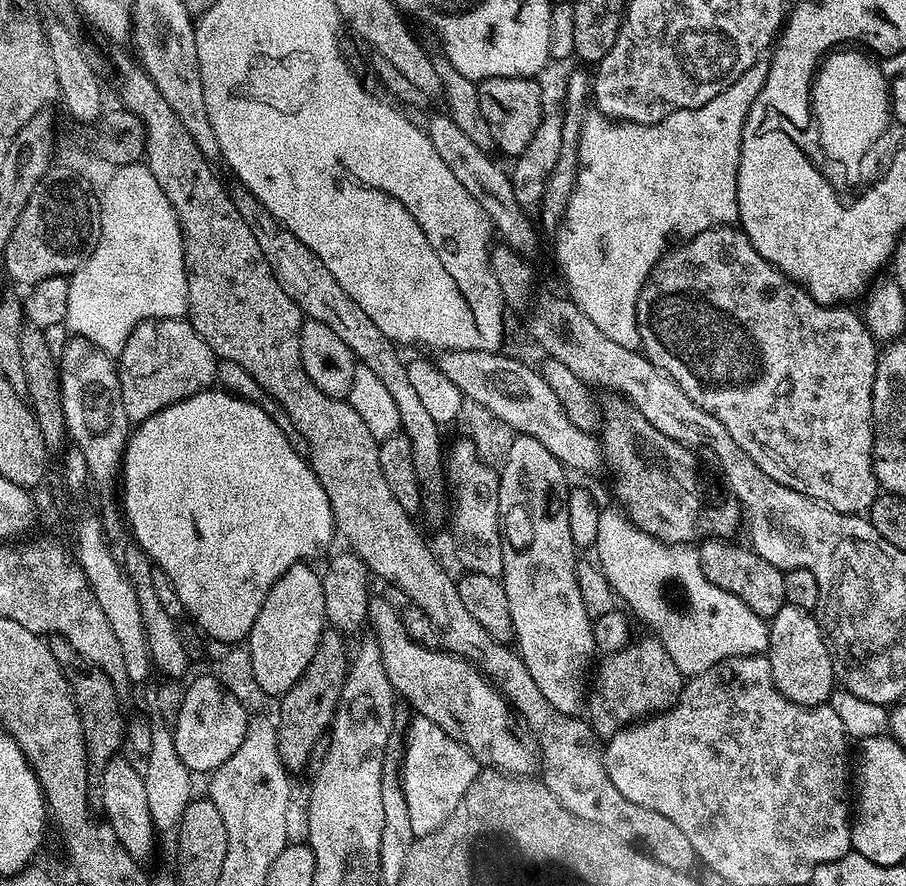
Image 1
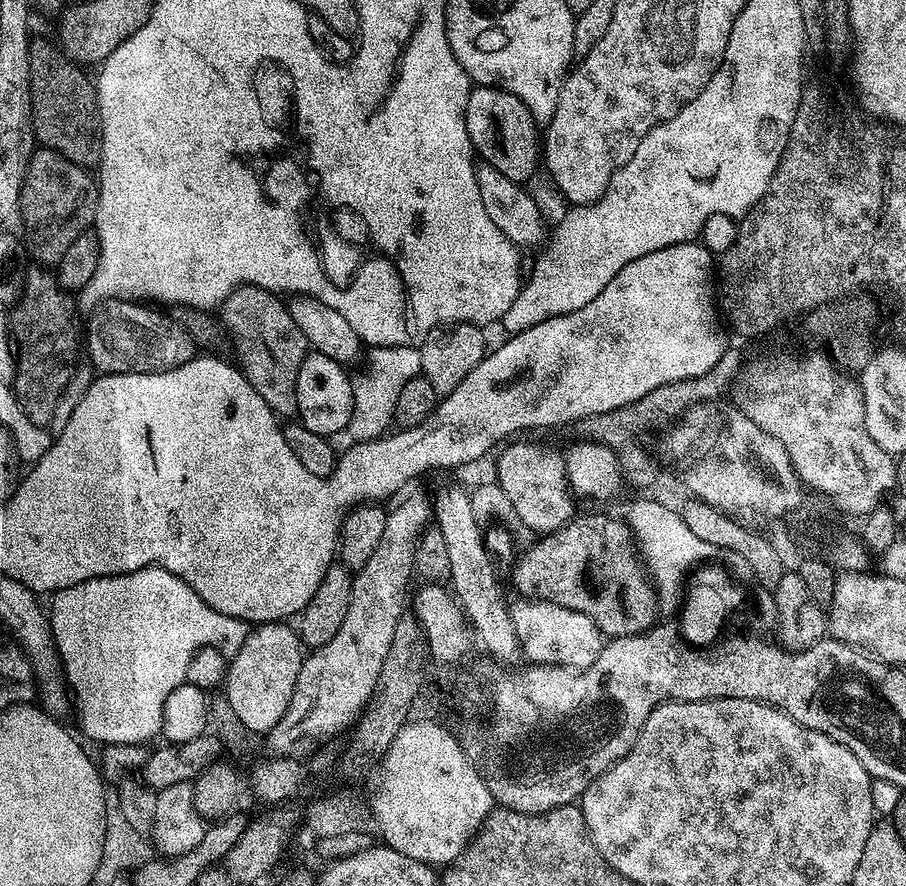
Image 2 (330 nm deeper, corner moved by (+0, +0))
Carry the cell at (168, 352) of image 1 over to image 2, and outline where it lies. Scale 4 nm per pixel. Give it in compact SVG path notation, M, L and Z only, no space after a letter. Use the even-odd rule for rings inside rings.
M105 298L95 305L96 309L92 312L92 317L87 317L86 320L86 356L92 359L92 364L97 369L95 370L100 374L107 374L113 372L114 374L130 374L131 372L137 372L138 374L146 374L147 372L165 372L171 368L177 368L182 366L186 362L190 362L198 352L198 345L195 340L192 340L190 334L184 329L180 324L177 324L175 320L172 319L171 315L165 314L164 316L160 312L155 312L152 308L143 308L143 303L133 302L128 298Z

